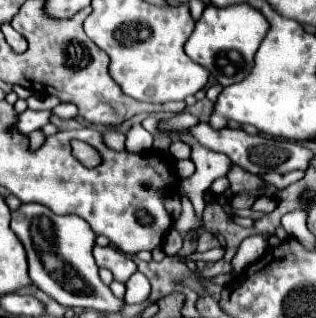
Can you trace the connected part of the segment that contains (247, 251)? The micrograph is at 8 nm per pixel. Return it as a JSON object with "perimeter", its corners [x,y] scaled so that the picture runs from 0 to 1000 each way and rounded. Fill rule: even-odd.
{"perimeter":[[[801,736],[775,748],[756,774],[756,792],[737,811],[737,855],[763,862],[782,836],[794,836],[813,811],[826,811],[835,780],[835,736]]]}

